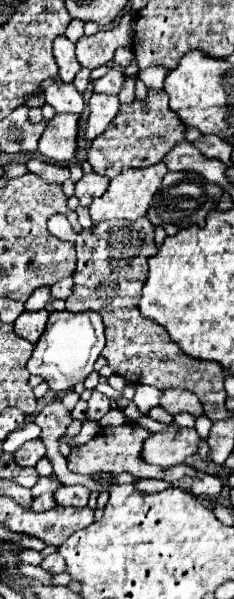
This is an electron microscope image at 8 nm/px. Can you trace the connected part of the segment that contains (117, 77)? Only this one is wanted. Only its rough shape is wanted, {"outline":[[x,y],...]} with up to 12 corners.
{"outline":[[116,68],[92,82],[94,92],[118,94],[124,74]]}

